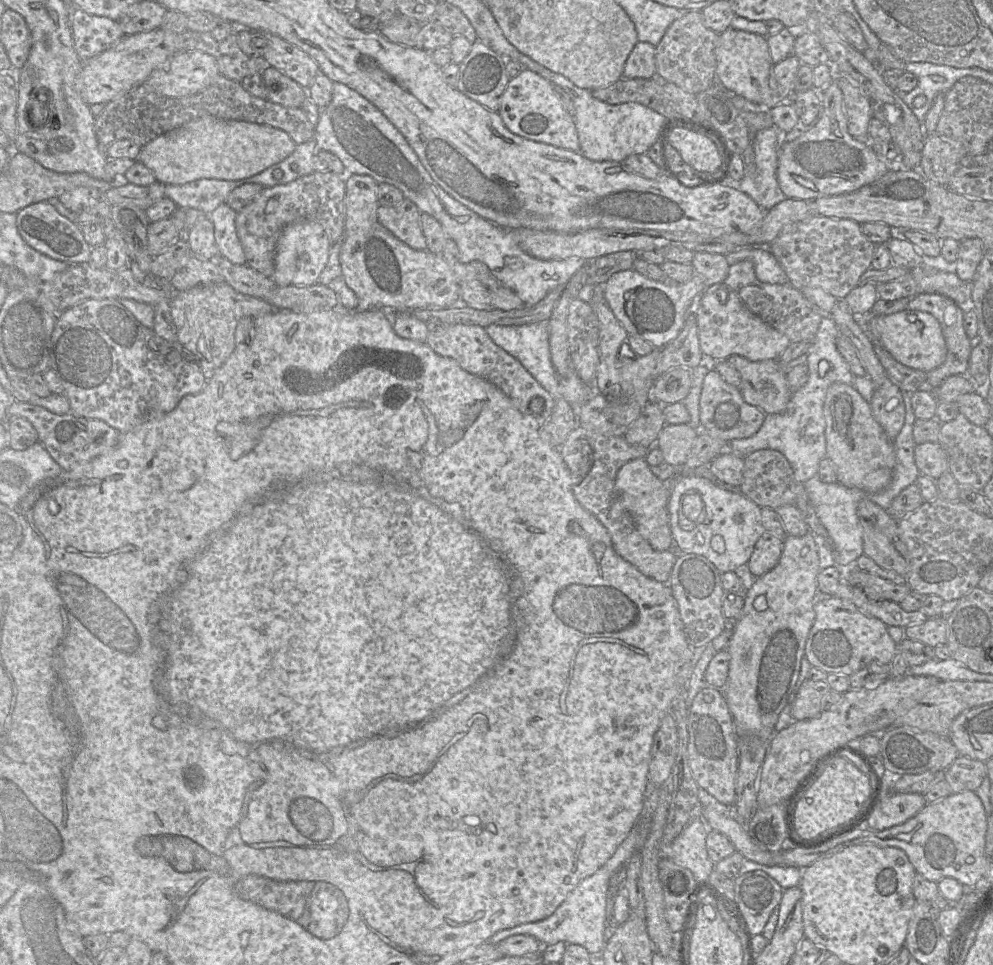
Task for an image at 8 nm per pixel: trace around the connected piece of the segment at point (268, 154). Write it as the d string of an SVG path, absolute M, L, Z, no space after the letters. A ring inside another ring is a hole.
M207 115L145 144L138 161L150 169L156 182L165 185L183 185L203 178L241 180L281 162L293 152L295 145L290 136L279 128Z

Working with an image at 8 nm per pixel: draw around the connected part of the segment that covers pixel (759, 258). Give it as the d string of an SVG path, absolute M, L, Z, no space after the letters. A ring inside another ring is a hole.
M768 247L736 250L725 257L729 267L743 260L751 261L754 264L757 279L763 283L783 284L789 282L784 269Z

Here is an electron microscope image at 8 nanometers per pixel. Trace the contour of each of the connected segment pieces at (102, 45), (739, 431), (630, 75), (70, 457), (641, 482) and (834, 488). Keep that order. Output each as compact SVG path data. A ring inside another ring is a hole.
M72 7L71 10L71 31L74 48L82 61L109 49L125 35L118 21L105 16L89 14L78 7Z
M714 369L708 371L699 400L700 431L723 441L748 438L762 426L765 413L744 401L739 388L728 384Z
M638 41L625 62L622 77L626 79L657 77L656 46Z
M13 401L7 409L7 418L13 417L23 417L33 425L38 434L38 442L65 471L114 448L120 436L120 432L102 420L84 418L74 413L58 415L28 402Z
M637 458L624 464L616 475L615 487L620 499L631 516L642 537L656 551L673 549L673 537L669 526L668 499L670 486L661 481L650 470L644 458Z
M817 475L804 482L803 486L818 520L827 530L832 543L831 551L830 548L826 548L822 538L816 538L820 570L836 565L845 574L847 569L856 568L856 560L863 554L863 531L857 516L857 507L862 499L867 498L868 493L839 482L822 482Z

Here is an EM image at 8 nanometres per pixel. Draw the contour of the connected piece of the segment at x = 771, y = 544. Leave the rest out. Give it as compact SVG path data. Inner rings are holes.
M765 531L757 540L747 566L755 577L774 568L782 553L783 540Z

